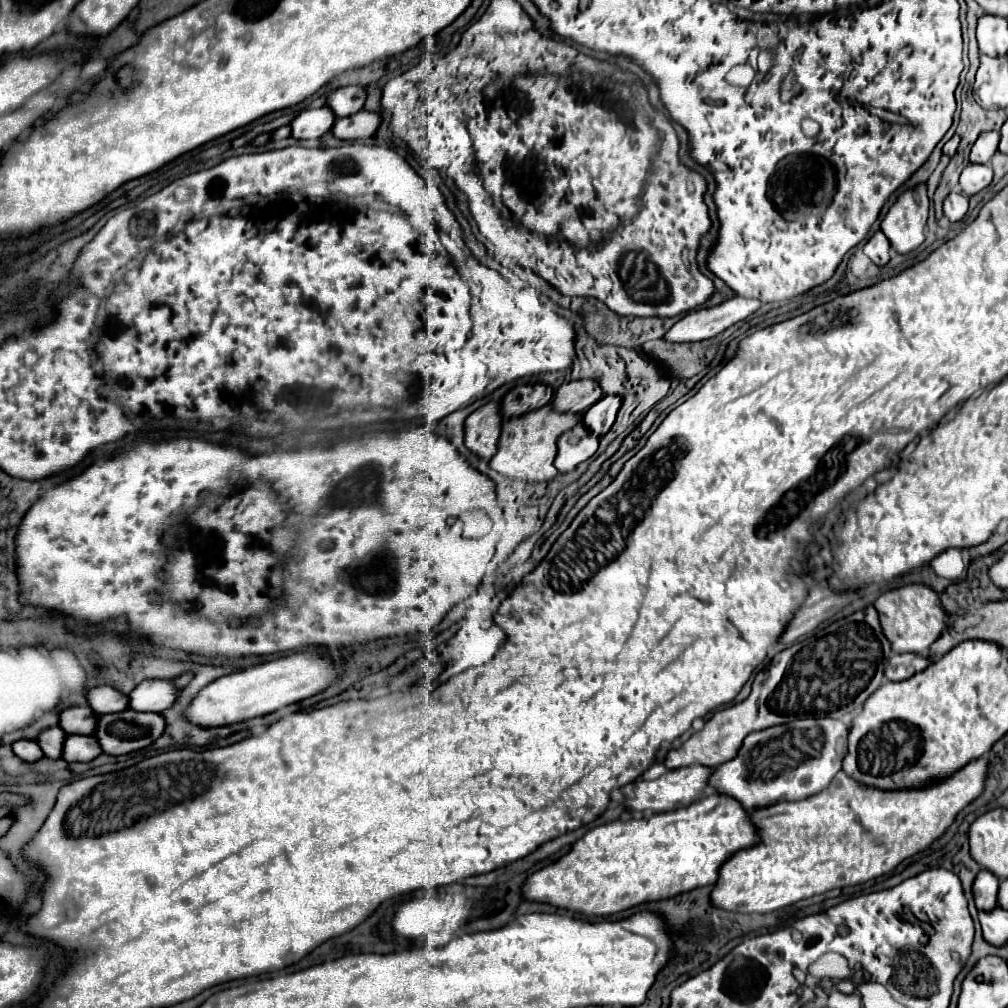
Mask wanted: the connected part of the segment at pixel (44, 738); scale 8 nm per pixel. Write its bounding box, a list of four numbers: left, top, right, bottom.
[36,726,66,758]

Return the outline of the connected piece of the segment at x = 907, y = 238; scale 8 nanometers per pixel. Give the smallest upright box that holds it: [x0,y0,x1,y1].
[882,184,928,254]

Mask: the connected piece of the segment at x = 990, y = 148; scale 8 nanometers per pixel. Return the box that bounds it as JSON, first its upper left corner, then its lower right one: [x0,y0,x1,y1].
[970,132,1000,164]

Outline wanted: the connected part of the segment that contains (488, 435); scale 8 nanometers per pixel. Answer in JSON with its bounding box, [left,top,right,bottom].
[466,402,502,460]

